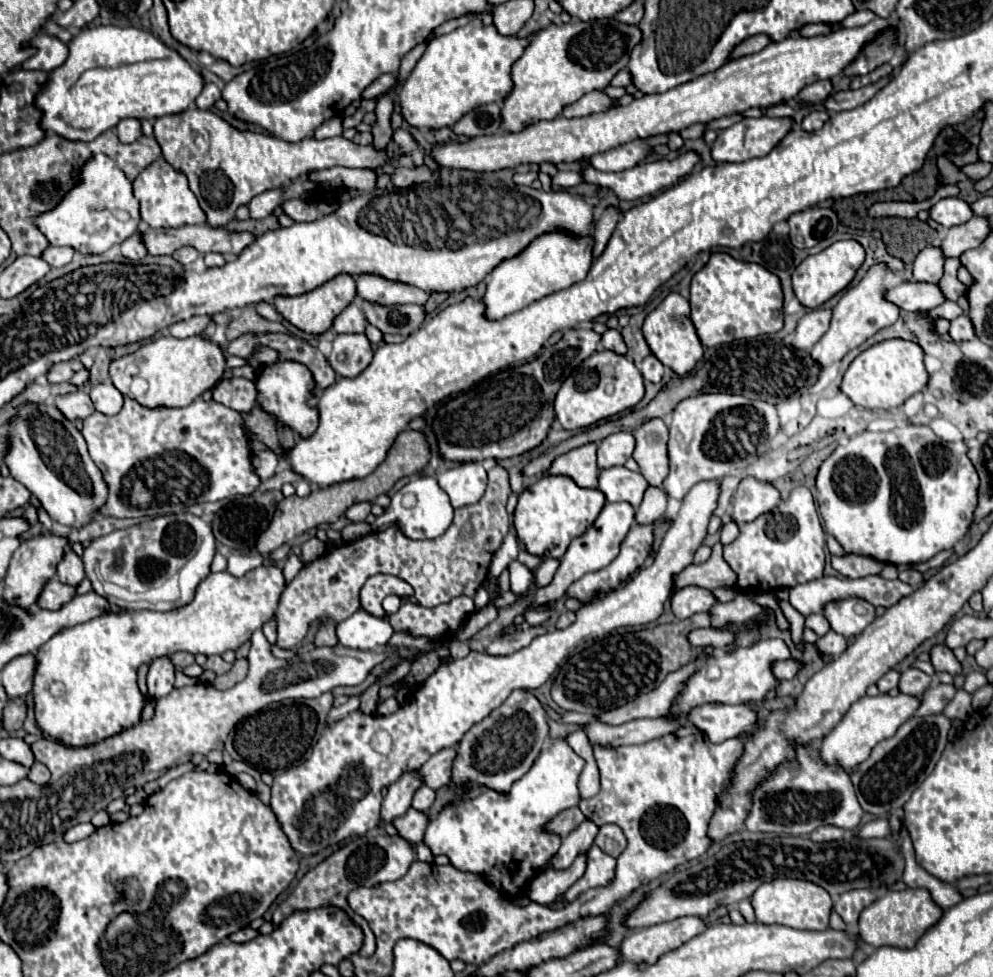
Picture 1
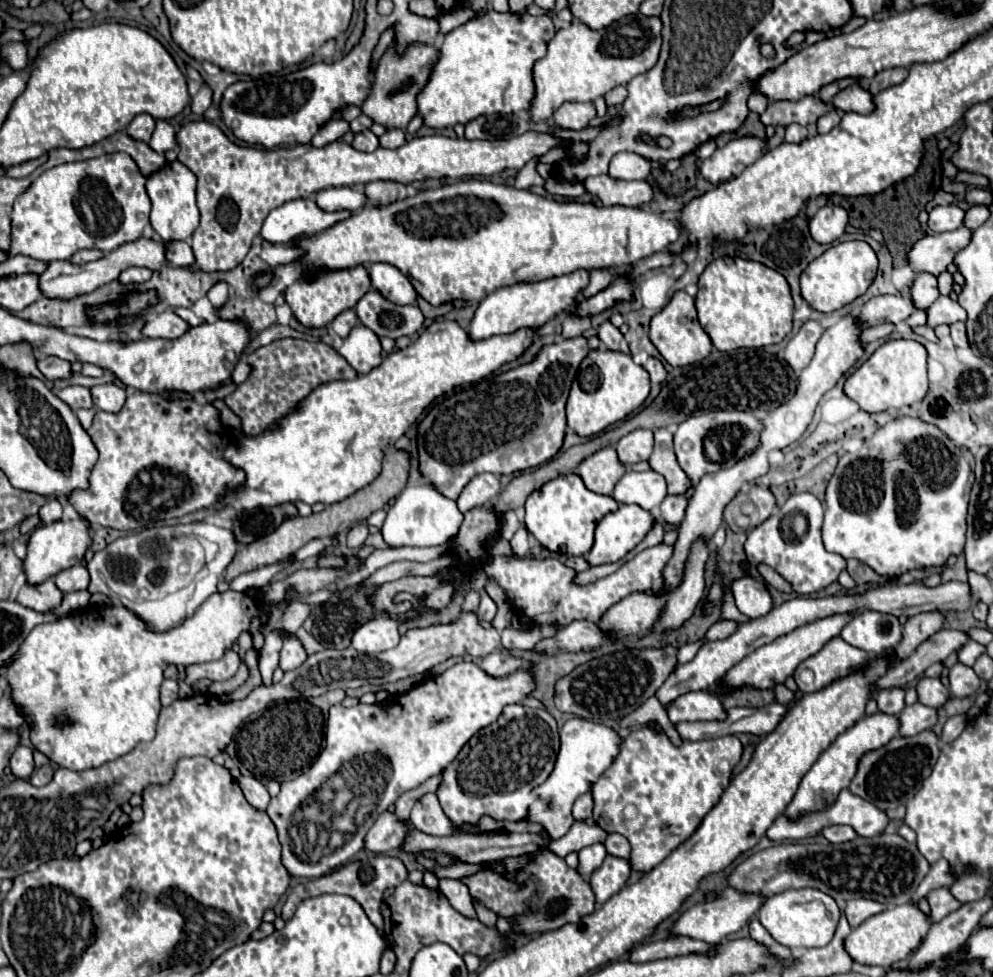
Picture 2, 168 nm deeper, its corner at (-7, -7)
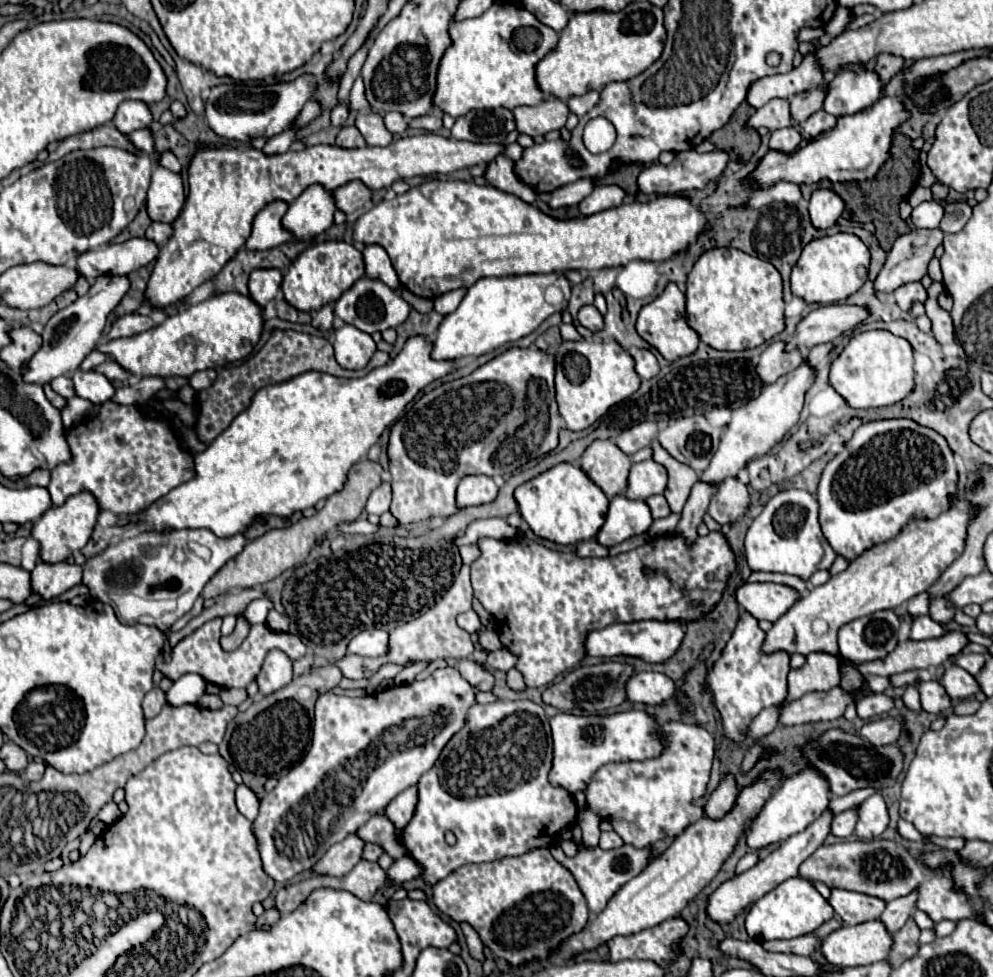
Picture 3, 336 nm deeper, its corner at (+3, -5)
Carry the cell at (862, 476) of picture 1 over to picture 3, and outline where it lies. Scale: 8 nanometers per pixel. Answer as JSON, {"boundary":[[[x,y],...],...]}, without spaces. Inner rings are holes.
{"boundary":[[[880,419],[860,425],[846,449],[824,469],[818,485],[820,527],[830,547],[846,559],[860,557],[866,549],[896,537],[910,517],[938,517],[950,505],[950,493],[958,493],[958,471],[946,439],[910,419]]]}

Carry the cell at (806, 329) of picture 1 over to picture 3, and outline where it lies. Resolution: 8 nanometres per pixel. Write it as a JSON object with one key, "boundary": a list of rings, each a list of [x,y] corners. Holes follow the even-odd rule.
{"boundary":[[[774,341],[764,349],[756,371],[762,383],[768,385],[774,383],[778,377],[796,369],[800,363],[802,363],[802,353],[798,349],[794,349],[794,353],[786,353],[786,341]]]}

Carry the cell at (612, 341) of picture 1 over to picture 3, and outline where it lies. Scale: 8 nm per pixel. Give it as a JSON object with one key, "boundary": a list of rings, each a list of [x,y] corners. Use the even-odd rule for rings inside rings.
{"boundary":[[[594,305],[582,307],[580,313],[578,313],[578,321],[580,321],[582,327],[586,327],[590,331],[602,331],[602,327],[604,327],[604,319]]]}

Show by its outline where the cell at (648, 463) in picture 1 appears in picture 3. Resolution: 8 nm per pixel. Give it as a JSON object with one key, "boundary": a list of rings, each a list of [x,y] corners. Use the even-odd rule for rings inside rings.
{"boundary":[[[654,439],[650,447],[652,447],[652,459],[664,465],[668,471],[668,487],[664,491],[664,497],[670,503],[672,513],[680,513],[690,495],[690,489],[694,487],[694,481],[698,481],[698,475],[688,465],[682,465],[674,457],[670,457],[670,453],[662,449],[658,439]]]}

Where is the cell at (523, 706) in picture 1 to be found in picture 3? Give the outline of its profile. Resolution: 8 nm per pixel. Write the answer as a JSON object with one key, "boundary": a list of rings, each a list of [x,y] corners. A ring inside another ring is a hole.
{"boundary":[[[496,701],[488,705],[474,705],[468,711],[466,727],[448,741],[436,765],[420,777],[416,813],[408,827],[404,827],[404,845],[412,853],[412,859],[424,869],[424,881],[434,885],[450,871],[468,863],[484,863],[522,855],[534,847],[550,847],[558,837],[556,833],[562,827],[572,825],[578,813],[574,797],[562,787],[550,785],[550,767],[552,737],[548,717],[540,705],[532,701]],[[448,831],[456,835],[456,845],[452,847],[444,839]]]}

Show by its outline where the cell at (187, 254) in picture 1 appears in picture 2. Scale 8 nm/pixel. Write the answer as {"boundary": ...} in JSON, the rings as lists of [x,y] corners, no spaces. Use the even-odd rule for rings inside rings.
{"boundary":[[[176,239],[164,241],[164,255],[178,267],[188,267],[194,263],[194,253],[188,241],[176,241]]]}

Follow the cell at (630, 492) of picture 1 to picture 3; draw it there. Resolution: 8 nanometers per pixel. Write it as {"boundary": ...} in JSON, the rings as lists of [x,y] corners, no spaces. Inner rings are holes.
{"boundary":[[[648,459],[642,463],[632,465],[630,475],[628,475],[628,487],[624,491],[624,497],[628,499],[648,499],[650,495],[658,495],[666,489],[666,469],[658,465],[656,461]]]}

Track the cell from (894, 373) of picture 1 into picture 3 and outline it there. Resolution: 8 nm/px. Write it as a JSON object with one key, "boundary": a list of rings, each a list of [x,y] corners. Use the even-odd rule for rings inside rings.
{"boundary":[[[866,331],[850,339],[830,369],[830,385],[854,409],[886,407],[902,401],[914,389],[912,345],[890,331]]]}

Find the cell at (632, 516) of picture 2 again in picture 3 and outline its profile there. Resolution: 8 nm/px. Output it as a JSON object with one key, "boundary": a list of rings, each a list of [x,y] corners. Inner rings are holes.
{"boundary":[[[618,495],[610,501],[606,521],[600,527],[596,541],[610,549],[634,535],[646,533],[652,521],[654,519],[644,501],[630,501],[624,495]]]}

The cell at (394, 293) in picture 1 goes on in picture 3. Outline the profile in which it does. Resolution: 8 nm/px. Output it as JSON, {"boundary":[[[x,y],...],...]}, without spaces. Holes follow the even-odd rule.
{"boundary":[[[368,245],[362,255],[364,255],[364,265],[366,265],[368,277],[374,277],[374,279],[390,285],[390,289],[394,289],[394,291],[400,289],[400,281],[390,263],[390,257],[386,255],[386,251],[380,245]]]}

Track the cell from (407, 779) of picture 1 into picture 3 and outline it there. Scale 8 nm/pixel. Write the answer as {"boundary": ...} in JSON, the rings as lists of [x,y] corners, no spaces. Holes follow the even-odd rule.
{"boundary":[[[352,833],[338,845],[332,845],[328,853],[314,865],[314,871],[320,875],[324,873],[324,875],[336,875],[336,877],[348,873],[362,859],[364,845],[366,841],[362,841],[356,833]]]}

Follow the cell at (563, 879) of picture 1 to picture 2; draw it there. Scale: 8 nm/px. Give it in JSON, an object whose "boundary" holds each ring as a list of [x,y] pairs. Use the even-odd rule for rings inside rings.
{"boundary":[[[594,843],[594,845],[588,845],[584,849],[580,849],[580,865],[578,865],[578,873],[586,879],[596,867],[600,867],[600,863],[604,861],[606,857],[606,849],[602,843]]]}

